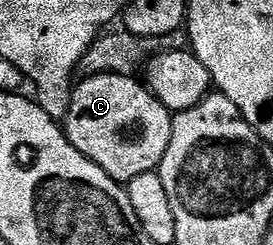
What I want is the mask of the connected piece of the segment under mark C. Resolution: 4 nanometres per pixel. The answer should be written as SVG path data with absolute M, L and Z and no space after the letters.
M92 74L81 80L70 95L68 116L64 119L66 139L85 158L123 184L129 184L136 176L144 176L144 172L157 171L172 140L172 111L164 108L137 77Z

